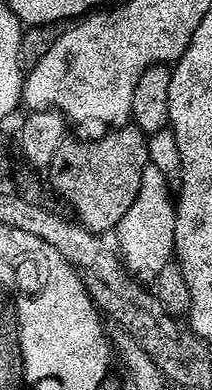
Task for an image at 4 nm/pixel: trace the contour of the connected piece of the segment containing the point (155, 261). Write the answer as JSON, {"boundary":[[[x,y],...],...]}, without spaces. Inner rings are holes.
{"boundary":[[[153,166],[145,167],[143,181],[139,181],[139,193],[135,193],[135,201],[131,201],[131,209],[123,213],[123,221],[119,221],[119,225],[115,228],[118,243],[116,246],[123,256],[125,269],[138,283],[152,284],[159,277],[163,265],[174,262],[176,216],[177,208],[169,181],[159,169]]]}

